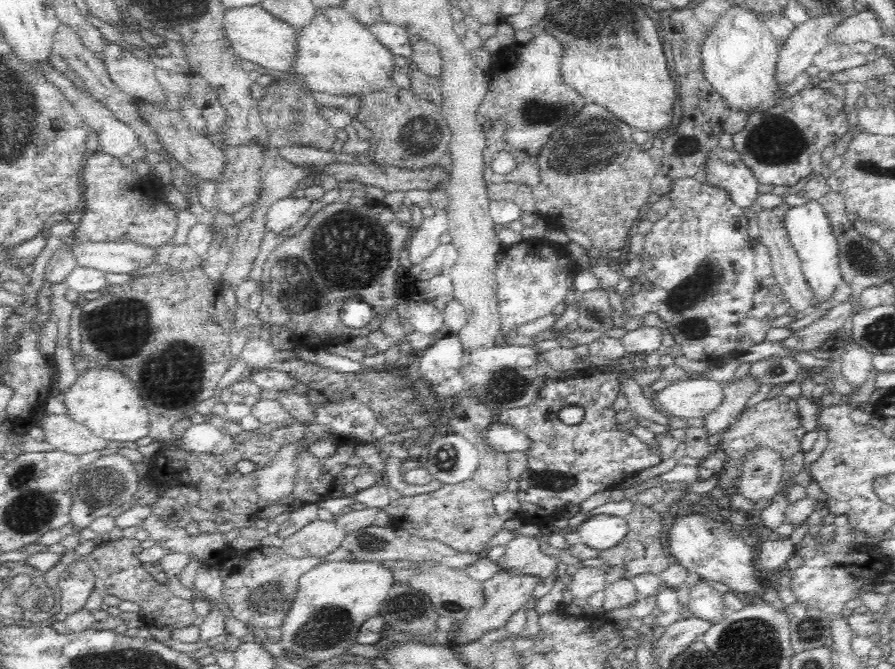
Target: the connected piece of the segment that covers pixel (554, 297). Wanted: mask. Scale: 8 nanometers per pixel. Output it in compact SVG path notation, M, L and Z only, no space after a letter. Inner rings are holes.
M545 239L523 240L504 249L502 255L495 280L501 329L505 332L551 314L566 294L575 289L574 261L565 246Z

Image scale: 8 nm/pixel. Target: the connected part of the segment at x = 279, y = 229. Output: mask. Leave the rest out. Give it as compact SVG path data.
M286 198L276 202L266 216L266 227L276 236L290 229L308 210L312 202L308 198Z

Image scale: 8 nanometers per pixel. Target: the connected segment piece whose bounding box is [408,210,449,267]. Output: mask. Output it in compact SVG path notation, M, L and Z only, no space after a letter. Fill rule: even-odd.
M446 210L436 211L433 217L424 218L409 244L408 256L412 267L424 263L431 256L431 253L440 245L441 235L448 230Z

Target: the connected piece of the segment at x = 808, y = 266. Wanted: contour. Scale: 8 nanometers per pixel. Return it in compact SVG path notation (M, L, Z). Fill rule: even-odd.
M808 199L808 202L800 206L792 206L790 210L786 210L784 227L788 232L790 245L800 260L806 281L816 293L818 301L824 302L832 296L844 279L842 279L838 259L838 242L822 204L819 204L816 199Z

